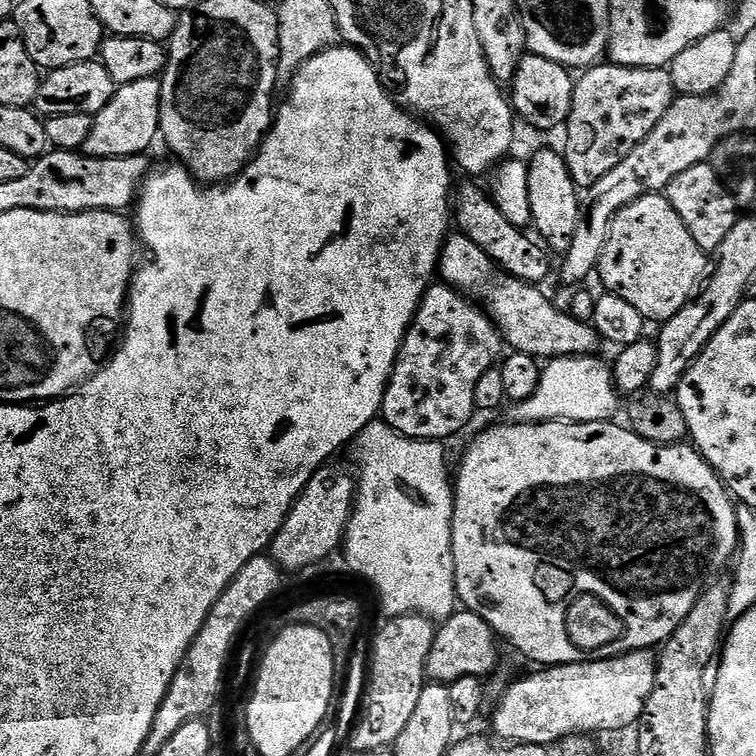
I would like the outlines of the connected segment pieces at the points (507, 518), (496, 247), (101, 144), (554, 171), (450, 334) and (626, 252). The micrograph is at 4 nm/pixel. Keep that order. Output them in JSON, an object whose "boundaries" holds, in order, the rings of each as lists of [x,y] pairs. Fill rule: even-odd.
{"boundaries":[[[[543,420],[541,424],[526,424],[523,422],[507,422],[508,424],[496,424],[493,428],[488,428],[485,432],[480,432],[468,444],[468,449],[464,452],[464,457],[460,460],[460,469],[454,472],[454,499],[452,502],[452,553],[454,554],[454,574],[456,575],[456,595],[459,603],[463,605],[467,611],[477,612],[482,619],[492,627],[492,631],[496,633],[501,641],[509,640],[518,651],[524,656],[529,656],[536,666],[551,666],[553,664],[577,664],[583,660],[589,659],[593,654],[597,660],[608,660],[611,656],[622,656],[626,652],[635,652],[637,650],[652,650],[657,646],[663,645],[674,634],[674,630],[678,630],[678,626],[682,626],[682,622],[686,618],[686,614],[690,614],[690,610],[694,610],[694,602],[698,602],[698,598],[704,592],[709,584],[717,579],[716,576],[728,562],[737,555],[738,545],[740,542],[740,527],[736,521],[737,505],[734,503],[734,497],[727,488],[724,487],[724,481],[720,479],[720,473],[715,472],[711,466],[700,457],[699,452],[691,443],[681,442],[678,444],[655,444],[654,442],[646,442],[646,438],[642,438],[633,432],[631,427],[625,426],[623,423],[616,424],[612,420],[595,420],[594,422],[582,422],[581,420]],[[579,596],[593,596],[598,603],[593,606],[592,612],[596,616],[588,616],[583,620],[580,616],[572,616],[572,603]]],[[[468,182],[472,184],[459,185],[458,191],[454,196],[454,224],[459,231],[464,233],[466,238],[470,238],[470,242],[474,242],[474,246],[478,246],[492,260],[493,265],[499,266],[505,273],[516,276],[519,280],[528,283],[542,284],[549,276],[552,270],[551,253],[531,235],[526,236],[523,229],[510,222],[506,218],[506,214],[502,214],[502,210],[496,204],[495,199],[491,195],[488,196],[479,188],[479,183]]],[[[142,78],[138,82],[119,85],[106,107],[97,112],[90,130],[90,138],[86,138],[83,146],[85,156],[98,158],[118,158],[119,156],[139,156],[147,153],[148,147],[160,136],[160,80],[157,78]]],[[[545,146],[536,153],[528,165],[528,189],[530,190],[530,210],[532,211],[531,227],[536,228],[535,235],[553,253],[567,253],[572,244],[574,226],[578,226],[578,218],[582,211],[582,196],[575,182],[572,181],[570,170],[566,166],[563,155]]],[[[433,283],[420,299],[416,316],[406,330],[404,341],[396,355],[384,395],[384,423],[415,440],[447,441],[447,436],[462,431],[471,422],[472,415],[477,415],[474,389],[482,379],[482,374],[486,374],[486,370],[493,368],[494,362],[501,359],[500,348],[502,349],[500,331],[479,303],[473,302],[451,284]]],[[[653,194],[630,202],[630,206],[623,208],[612,220],[612,225],[608,227],[606,246],[602,250],[598,277],[611,295],[626,298],[626,302],[630,302],[630,306],[634,306],[634,310],[638,310],[645,321],[663,322],[674,318],[674,314],[678,314],[678,310],[682,310],[682,306],[686,306],[692,299],[709,264],[709,257],[700,249],[698,242],[690,238],[686,222],[678,218],[678,210],[670,206],[667,195]]]]}

